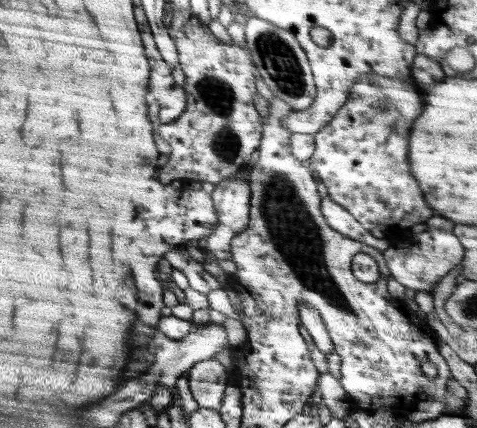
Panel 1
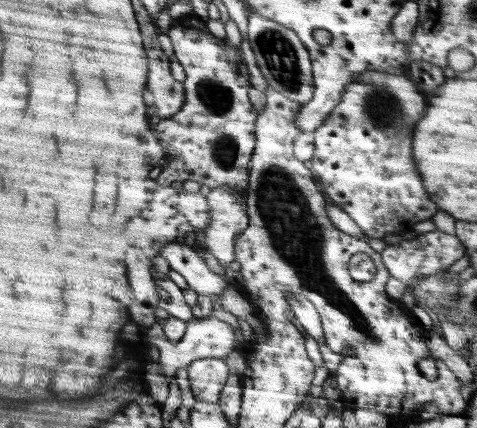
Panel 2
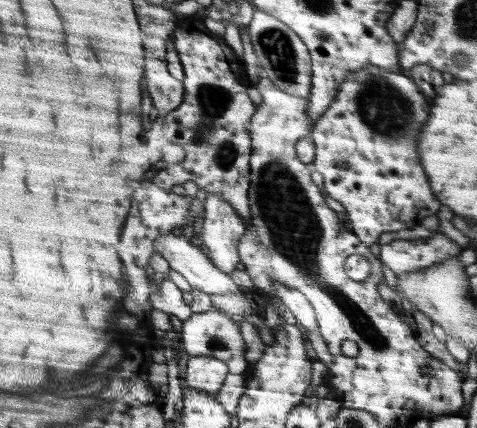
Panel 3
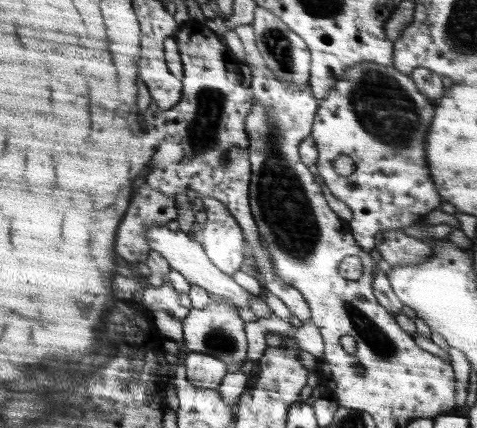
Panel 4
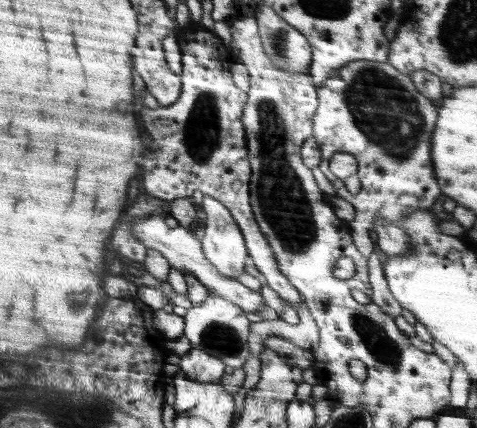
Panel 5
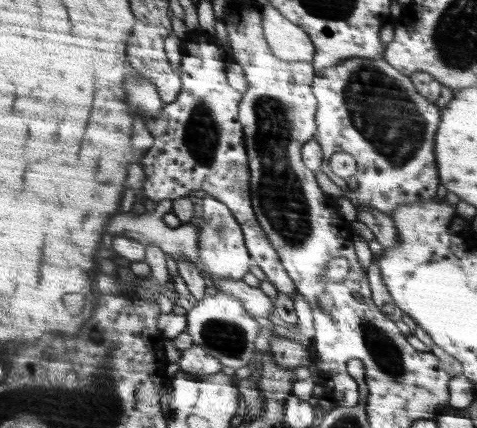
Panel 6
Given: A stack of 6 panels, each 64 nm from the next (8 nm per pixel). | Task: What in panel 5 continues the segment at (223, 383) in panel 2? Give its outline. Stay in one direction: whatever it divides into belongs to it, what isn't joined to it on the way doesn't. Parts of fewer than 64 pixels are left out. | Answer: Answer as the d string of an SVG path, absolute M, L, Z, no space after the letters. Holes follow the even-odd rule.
M191 348L183 358L177 360L179 368L187 372L187 376L195 382L221 382L227 374L225 374L225 360L217 358L201 348Z

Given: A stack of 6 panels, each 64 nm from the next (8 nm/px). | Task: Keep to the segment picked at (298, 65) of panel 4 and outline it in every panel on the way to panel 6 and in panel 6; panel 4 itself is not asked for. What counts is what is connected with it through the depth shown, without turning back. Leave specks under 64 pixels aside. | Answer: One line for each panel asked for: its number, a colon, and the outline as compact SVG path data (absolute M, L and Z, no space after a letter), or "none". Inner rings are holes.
5: M265 4L257 10L257 22L267 56L291 76L307 74L305 70L313 64L313 46L307 36Z
6: M271 2L263 8L263 30L267 44L279 60L285 62L313 62L317 46L311 40L311 34L301 26L289 22Z

